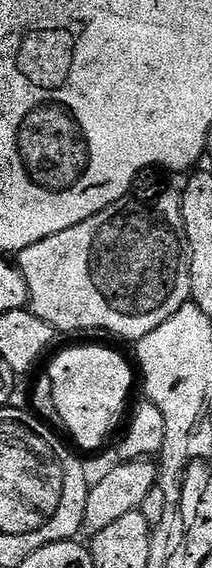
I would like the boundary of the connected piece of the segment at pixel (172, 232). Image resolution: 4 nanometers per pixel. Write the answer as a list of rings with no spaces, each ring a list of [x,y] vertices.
[[[177,190],[165,192],[162,196],[155,197],[150,204],[137,205],[133,198],[129,198],[120,204],[107,206],[107,210],[87,218],[87,222],[79,222],[79,226],[71,226],[71,230],[51,234],[51,238],[43,238],[43,242],[24,248],[19,254],[19,267],[23,278],[27,282],[27,290],[29,291],[28,307],[58,333],[89,332],[92,328],[102,328],[103,331],[110,332],[113,336],[122,336],[123,339],[130,340],[130,342],[142,340],[147,334],[151,334],[151,330],[163,326],[163,322],[167,322],[167,318],[171,318],[175,314],[175,310],[179,310],[183,305],[190,303],[191,300],[189,295],[191,290],[189,243],[187,242],[187,234],[183,224],[181,193]]]

